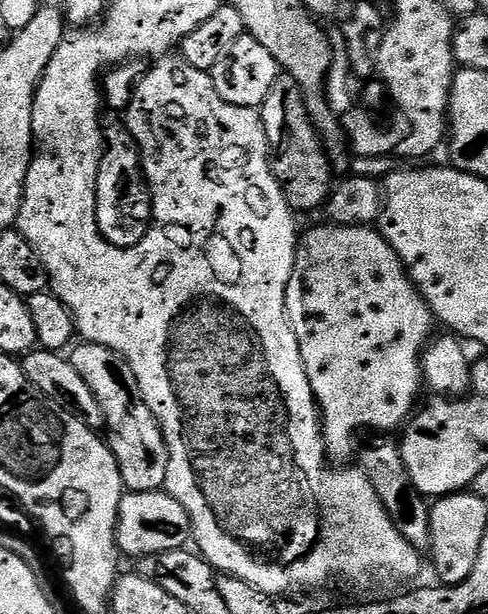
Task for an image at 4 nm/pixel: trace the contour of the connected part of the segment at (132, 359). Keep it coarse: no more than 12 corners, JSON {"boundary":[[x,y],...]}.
{"boundary":[[114,22],[34,97],[16,229],[122,355],[215,571],[416,577],[328,461],[261,113],[181,57],[150,230],[97,226]]}

